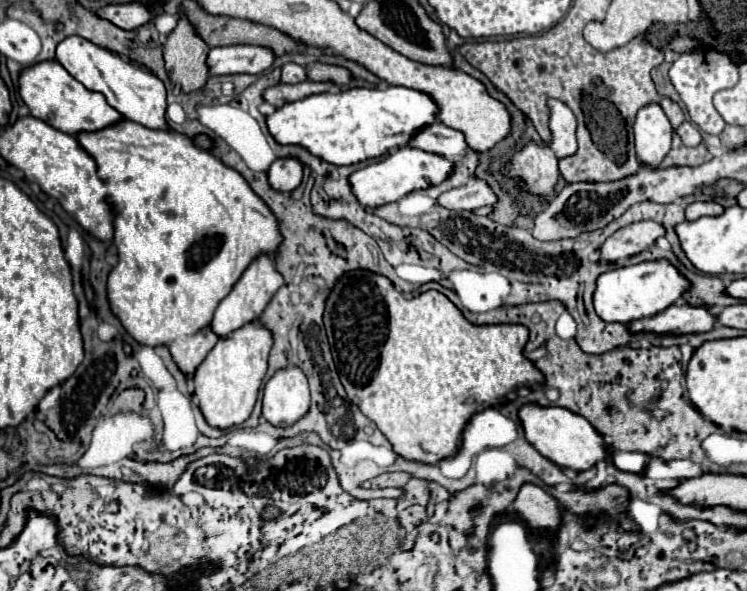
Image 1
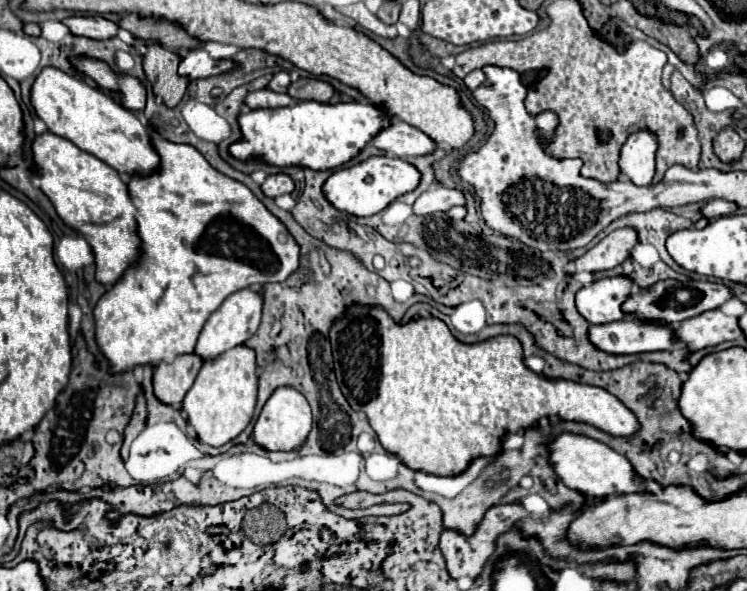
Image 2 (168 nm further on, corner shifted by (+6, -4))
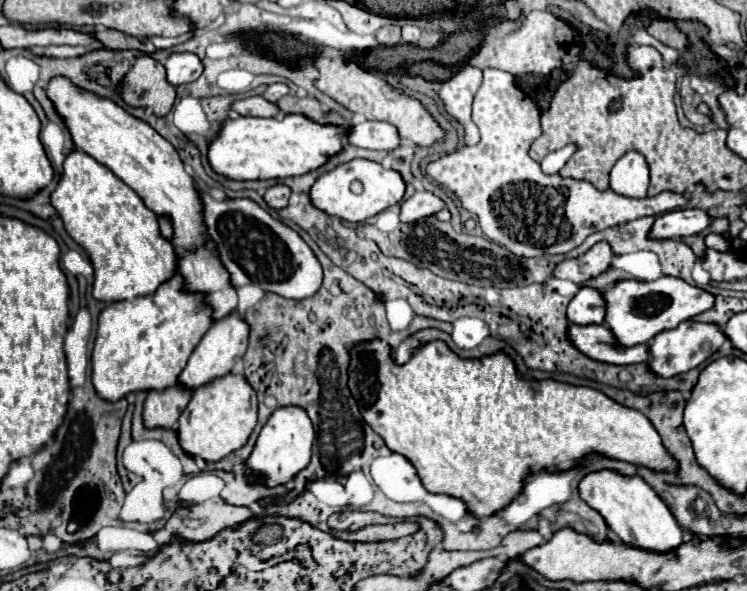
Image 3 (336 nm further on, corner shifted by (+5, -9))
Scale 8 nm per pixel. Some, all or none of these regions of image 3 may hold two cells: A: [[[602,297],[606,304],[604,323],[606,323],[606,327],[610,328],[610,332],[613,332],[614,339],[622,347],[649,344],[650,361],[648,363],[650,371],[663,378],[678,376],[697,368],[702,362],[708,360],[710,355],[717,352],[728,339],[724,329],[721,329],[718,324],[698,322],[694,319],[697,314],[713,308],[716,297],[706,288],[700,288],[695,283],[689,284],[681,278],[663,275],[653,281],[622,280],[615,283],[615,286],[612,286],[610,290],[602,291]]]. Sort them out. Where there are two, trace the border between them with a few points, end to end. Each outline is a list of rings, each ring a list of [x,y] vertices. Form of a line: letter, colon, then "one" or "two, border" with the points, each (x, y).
A: two, border (693, 319), (684, 319), (675, 327), (660, 331), (649, 343)

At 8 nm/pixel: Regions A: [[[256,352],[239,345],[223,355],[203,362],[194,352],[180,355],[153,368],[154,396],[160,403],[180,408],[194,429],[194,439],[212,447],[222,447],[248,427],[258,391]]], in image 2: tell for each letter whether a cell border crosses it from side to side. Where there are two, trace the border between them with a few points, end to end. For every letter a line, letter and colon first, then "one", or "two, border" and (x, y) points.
A: two, border (203, 362), (191, 385), (179, 407)

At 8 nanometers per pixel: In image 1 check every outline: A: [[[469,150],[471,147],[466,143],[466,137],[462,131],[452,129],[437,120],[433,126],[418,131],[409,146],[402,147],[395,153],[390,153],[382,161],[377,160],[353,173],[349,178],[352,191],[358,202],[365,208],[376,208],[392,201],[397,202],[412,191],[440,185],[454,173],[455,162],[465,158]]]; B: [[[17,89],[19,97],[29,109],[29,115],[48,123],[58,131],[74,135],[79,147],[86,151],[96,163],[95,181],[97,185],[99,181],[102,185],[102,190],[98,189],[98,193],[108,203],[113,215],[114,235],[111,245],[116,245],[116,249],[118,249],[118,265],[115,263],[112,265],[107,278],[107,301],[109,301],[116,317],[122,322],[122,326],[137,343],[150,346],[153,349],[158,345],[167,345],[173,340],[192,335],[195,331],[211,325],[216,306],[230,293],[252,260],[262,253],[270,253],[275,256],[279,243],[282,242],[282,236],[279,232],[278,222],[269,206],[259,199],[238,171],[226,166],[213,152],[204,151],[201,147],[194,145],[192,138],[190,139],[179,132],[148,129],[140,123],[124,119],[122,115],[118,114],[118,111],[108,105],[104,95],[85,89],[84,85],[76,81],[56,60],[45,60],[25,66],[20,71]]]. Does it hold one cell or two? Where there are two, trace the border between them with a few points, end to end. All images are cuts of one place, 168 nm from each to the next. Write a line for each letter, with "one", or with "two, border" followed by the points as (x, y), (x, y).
A: two, border (409, 146), (416, 146), (423, 150), (444, 155), (454, 162)
B: two, border (122, 118), (95, 130), (80, 130), (74, 135)

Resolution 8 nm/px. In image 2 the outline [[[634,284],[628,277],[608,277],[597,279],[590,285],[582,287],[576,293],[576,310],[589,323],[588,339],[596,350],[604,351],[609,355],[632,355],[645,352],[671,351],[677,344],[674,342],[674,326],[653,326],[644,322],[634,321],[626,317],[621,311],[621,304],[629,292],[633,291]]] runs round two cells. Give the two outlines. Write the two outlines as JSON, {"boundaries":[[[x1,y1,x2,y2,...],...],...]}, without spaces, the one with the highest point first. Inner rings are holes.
{"boundaries":[[[623,275,597,279,578,290,575,297,576,310,589,324,620,321,626,318,621,311,621,304,633,288,633,281]],[[626,317,620,321,611,321,600,325,589,324,587,331,589,343,592,343,596,350,604,351,604,354,609,355,632,355,673,350,677,344,673,338,674,328,674,326,646,325,644,322]]]}

